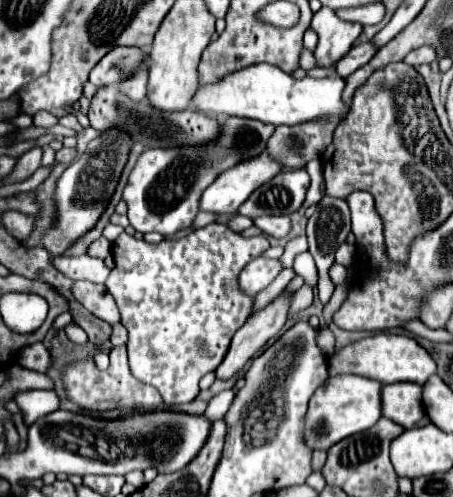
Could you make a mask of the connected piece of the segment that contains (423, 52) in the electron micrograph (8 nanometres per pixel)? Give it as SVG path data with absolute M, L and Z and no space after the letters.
M419 47L419 49L413 49L403 61L405 63L409 63L411 67L419 67L419 65L423 65L423 63L431 63L431 61L435 61L437 59L437 55L435 55L435 49L433 47Z

